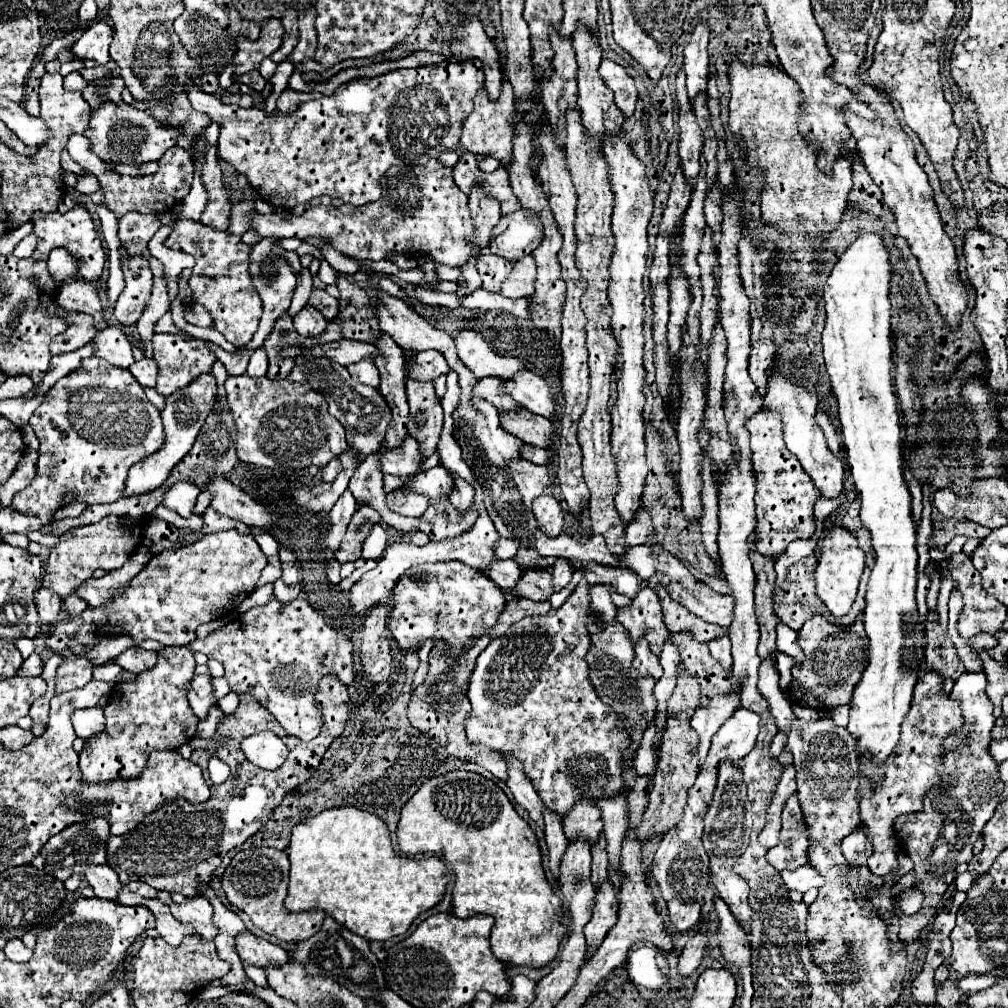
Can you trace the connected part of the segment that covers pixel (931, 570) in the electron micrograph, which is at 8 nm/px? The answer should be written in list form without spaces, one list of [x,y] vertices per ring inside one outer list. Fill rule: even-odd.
[[[963,552],[953,554],[953,556],[945,558],[945,560],[939,562],[939,564],[929,562],[927,568],[925,568],[925,574],[927,574],[929,578],[933,578],[933,576],[937,576],[937,574],[939,574],[941,578],[949,576],[949,578],[955,582],[955,588],[961,592],[965,606],[963,606],[963,612],[959,614],[957,630],[959,630],[959,634],[961,634],[963,638],[971,638],[971,636],[975,636],[975,634],[979,634],[979,632],[989,632],[989,634],[993,634],[993,632],[999,630],[1001,624],[1005,622],[1005,618],[1007,618],[1007,608],[1005,608],[999,600],[995,600],[993,596],[989,596],[989,594],[985,592],[985,588],[981,586],[981,576],[979,576],[979,572],[975,570],[975,566],[971,564],[971,558],[969,558],[967,554],[963,554]]]

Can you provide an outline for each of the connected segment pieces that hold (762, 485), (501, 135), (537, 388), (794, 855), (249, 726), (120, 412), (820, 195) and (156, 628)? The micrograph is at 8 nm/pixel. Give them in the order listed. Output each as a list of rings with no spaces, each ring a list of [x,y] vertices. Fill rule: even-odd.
[[[759,410],[747,420],[747,430],[751,432],[751,452],[757,476],[757,552],[779,560],[789,542],[811,538],[815,534],[815,516],[813,504],[821,498],[819,490],[815,490],[809,474],[799,466],[799,460],[787,450],[783,442],[783,422],[781,412],[777,410]]]
[[[503,78],[501,84],[501,94],[497,100],[491,100],[487,96],[487,90],[481,88],[479,94],[475,96],[475,110],[469,114],[469,118],[463,124],[461,132],[461,144],[465,150],[481,156],[493,156],[501,160],[501,164],[511,162],[511,140],[513,140],[513,112],[515,112],[515,98],[513,90],[507,84],[507,78]]]
[[[523,370],[523,374],[517,374],[515,378],[511,378],[505,388],[515,398],[515,402],[525,406],[529,412],[535,412],[545,418],[557,416],[559,404],[555,402],[549,382],[539,374],[531,370]]]
[[[793,794],[783,808],[779,844],[767,852],[767,860],[777,870],[797,870],[807,862],[807,830],[803,824],[799,798]]]
[[[335,674],[323,676],[315,694],[315,704],[321,710],[323,726],[317,738],[303,742],[295,736],[285,736],[285,730],[279,726],[279,722],[275,722],[267,708],[263,708],[251,694],[241,694],[237,710],[225,716],[217,728],[217,734],[229,736],[229,742],[217,750],[217,758],[229,764],[231,776],[223,784],[207,782],[211,788],[211,798],[197,806],[189,806],[189,802],[179,798],[149,814],[135,830],[127,832],[125,836],[107,838],[107,866],[117,872],[121,884],[129,884],[131,880],[139,878],[155,890],[165,890],[171,894],[181,892],[187,898],[199,896],[203,888],[207,888],[211,872],[221,864],[223,856],[253,836],[271,818],[275,806],[279,806],[291,790],[313,776],[329,744],[341,736],[349,718],[347,686],[341,684]],[[265,730],[279,734],[289,748],[287,760],[277,770],[263,770],[251,764],[241,750],[243,738]]]
[[[91,356],[81,362],[77,370],[63,376],[47,394],[45,402],[33,412],[29,420],[31,428],[39,438],[39,462],[37,462],[37,476],[31,484],[15,494],[13,504],[15,510],[21,514],[35,514],[43,518],[43,524],[53,520],[55,510],[67,506],[73,500],[81,500],[87,504],[101,504],[101,502],[115,502],[123,492],[125,478],[129,468],[155,454],[165,444],[165,432],[161,424],[159,410],[145,398],[143,388],[131,378],[129,370],[111,366],[103,362],[103,358]]]
[[[737,56],[729,66],[731,102],[729,102],[729,128],[743,138],[747,166],[767,170],[765,186],[761,192],[761,218],[787,232],[831,232],[847,206],[847,194],[851,190],[851,162],[847,156],[839,156],[833,170],[825,174],[817,168],[817,150],[808,146],[797,130],[797,106],[803,100],[799,84],[785,74],[785,70],[773,64],[759,64],[755,68],[745,66]]]
[[[225,530],[225,532],[215,532],[215,534],[205,534],[191,546],[173,546],[163,550],[161,554],[155,554],[149,564],[131,580],[127,590],[121,596],[115,596],[115,600],[105,606],[105,608],[87,608],[79,618],[63,618],[51,628],[51,638],[47,642],[49,648],[55,652],[63,654],[67,660],[57,668],[57,682],[55,682],[55,692],[67,692],[73,688],[81,688],[92,680],[93,665],[83,656],[75,656],[73,652],[65,650],[67,648],[67,638],[79,638],[79,642],[97,642],[101,632],[107,634],[129,634],[137,642],[153,638],[165,646],[187,646],[193,636],[197,626],[217,620],[233,610],[239,608],[239,604],[255,590],[261,570],[267,566],[267,556],[261,552],[259,544],[255,542],[253,534],[241,534],[237,530]]]

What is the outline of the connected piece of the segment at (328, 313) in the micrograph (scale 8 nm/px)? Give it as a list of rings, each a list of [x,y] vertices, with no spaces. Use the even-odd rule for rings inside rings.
[[[314,288],[309,298],[309,304],[313,304],[327,320],[335,318],[339,312],[339,302],[337,298],[330,296],[325,290]]]

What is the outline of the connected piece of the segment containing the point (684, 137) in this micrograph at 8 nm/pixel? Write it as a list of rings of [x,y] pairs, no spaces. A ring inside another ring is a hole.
[[[683,70],[677,72],[675,80],[677,88],[677,102],[679,102],[679,130],[681,130],[681,140],[679,140],[679,158],[683,172],[689,182],[695,182],[699,174],[699,156],[701,156],[701,146],[703,146],[703,130],[699,128],[697,116],[691,108],[687,90],[685,90],[685,74]]]

